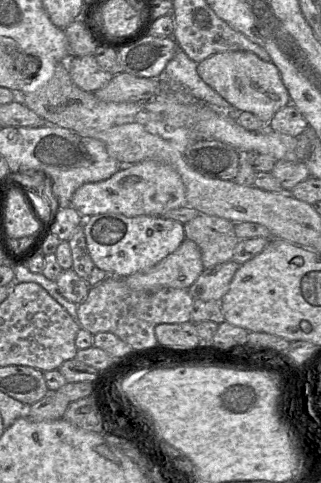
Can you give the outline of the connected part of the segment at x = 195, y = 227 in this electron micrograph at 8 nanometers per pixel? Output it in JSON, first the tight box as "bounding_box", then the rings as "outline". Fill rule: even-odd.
{"bounding_box":[184,214,240,269],"outline":[[[198,214],[184,224],[185,239],[195,242],[200,251],[204,269],[233,260],[234,250],[240,239],[235,234],[235,224],[224,218]]]}

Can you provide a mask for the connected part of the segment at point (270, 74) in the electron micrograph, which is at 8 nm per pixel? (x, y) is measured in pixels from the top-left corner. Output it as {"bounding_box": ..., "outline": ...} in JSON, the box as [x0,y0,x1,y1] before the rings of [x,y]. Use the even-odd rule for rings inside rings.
{"bounding_box":[197,51,290,125],"outline":[[[227,51],[197,63],[199,77],[236,111],[249,112],[268,125],[274,114],[290,104],[290,96],[278,68],[252,52]]]}

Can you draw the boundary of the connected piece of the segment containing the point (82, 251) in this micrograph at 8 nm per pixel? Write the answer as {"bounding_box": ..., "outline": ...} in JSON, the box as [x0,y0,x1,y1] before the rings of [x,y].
{"bounding_box":[68,223,109,287],"outline":[[[83,223],[75,229],[68,242],[72,254],[72,269],[90,287],[104,281],[109,276],[94,264],[89,255]]]}

